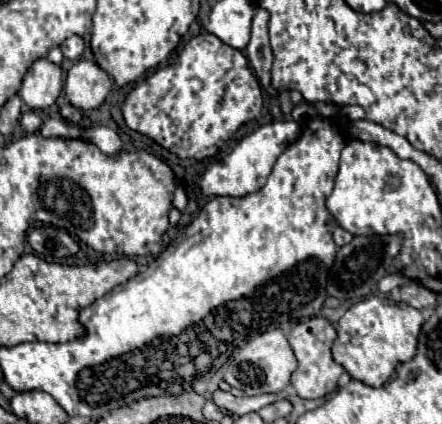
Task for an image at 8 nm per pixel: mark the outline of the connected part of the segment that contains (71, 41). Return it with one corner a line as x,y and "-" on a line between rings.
70,36
68,40
62,42
60,50
62,50
64,58
68,58
68,60
74,62
74,60
78,60
78,58
82,56
82,52
84,52
84,40
82,40
80,36

